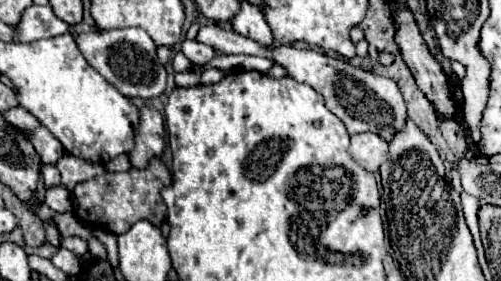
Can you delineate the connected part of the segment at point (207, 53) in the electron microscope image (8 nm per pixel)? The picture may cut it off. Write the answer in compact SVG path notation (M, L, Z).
M185 39L183 45L181 45L181 53L183 53L191 63L197 63L197 65L209 63L209 61L215 57L213 47L211 47L211 45L205 45L205 43L199 43L197 39Z

